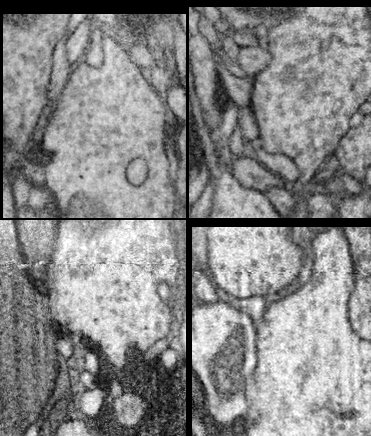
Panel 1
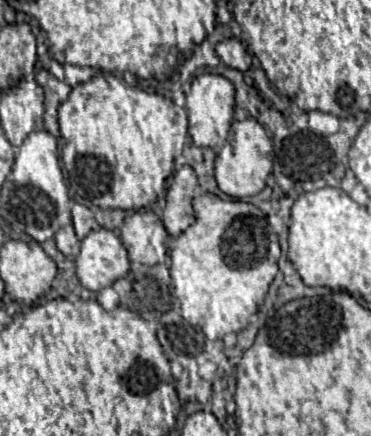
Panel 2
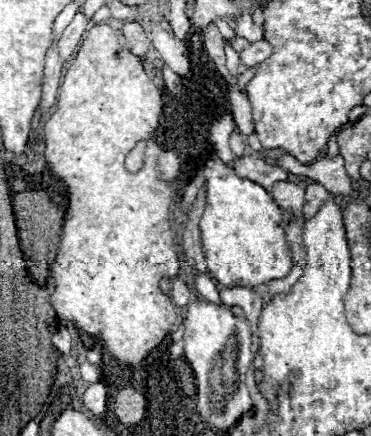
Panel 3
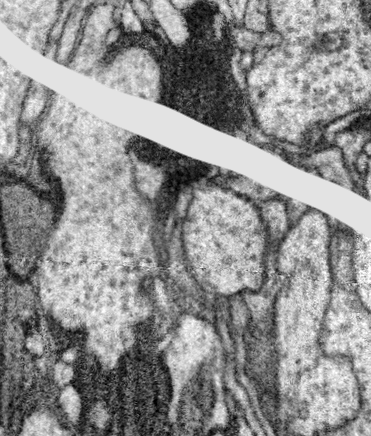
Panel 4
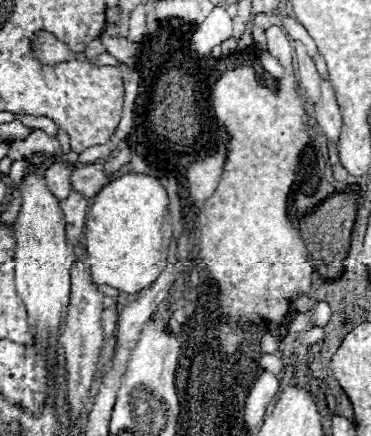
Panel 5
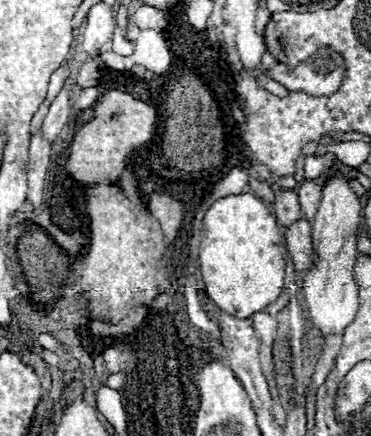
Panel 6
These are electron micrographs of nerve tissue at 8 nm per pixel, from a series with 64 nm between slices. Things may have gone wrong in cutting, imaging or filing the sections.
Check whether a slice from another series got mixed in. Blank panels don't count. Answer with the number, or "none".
2

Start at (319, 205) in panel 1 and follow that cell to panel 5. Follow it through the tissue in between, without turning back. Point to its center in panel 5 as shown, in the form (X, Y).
(57, 177)

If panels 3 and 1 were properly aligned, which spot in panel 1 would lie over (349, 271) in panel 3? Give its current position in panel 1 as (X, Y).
(355, 280)

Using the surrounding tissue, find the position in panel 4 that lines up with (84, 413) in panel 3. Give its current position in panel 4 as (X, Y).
(51, 422)

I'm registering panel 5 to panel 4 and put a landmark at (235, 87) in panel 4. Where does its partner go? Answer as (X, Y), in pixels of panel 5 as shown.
(137, 100)

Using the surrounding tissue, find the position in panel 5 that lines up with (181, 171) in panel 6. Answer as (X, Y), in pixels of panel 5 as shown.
(187, 146)

